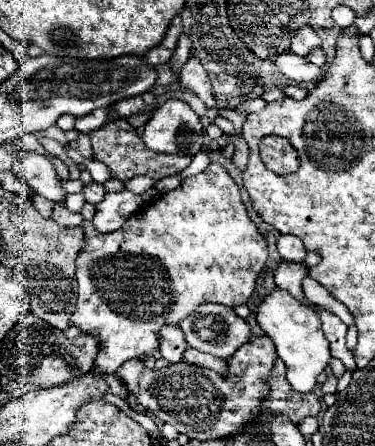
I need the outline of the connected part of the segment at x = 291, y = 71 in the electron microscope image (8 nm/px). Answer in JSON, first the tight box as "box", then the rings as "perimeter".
{"box":[274,52,320,82],"perimeter":[[[282,52],[278,56],[274,56],[274,64],[278,66],[278,70],[294,80],[294,82],[316,82],[320,80],[320,68],[310,64],[306,58],[296,56],[292,52]]]}

